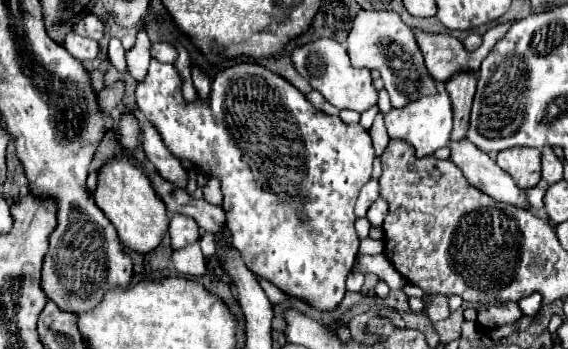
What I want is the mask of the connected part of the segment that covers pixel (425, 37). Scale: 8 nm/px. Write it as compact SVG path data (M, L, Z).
M504 22L504 24L496 24L494 28L490 28L484 34L482 46L474 52L466 50L464 44L450 34L432 34L432 32L424 32L418 28L414 28L412 32L416 36L418 48L424 54L424 62L426 62L430 76L434 80L446 82L452 74L460 72L462 68L476 72L480 68L480 62L490 52L490 48L494 48L494 42L498 42L498 38L502 38L510 26L512 22Z

